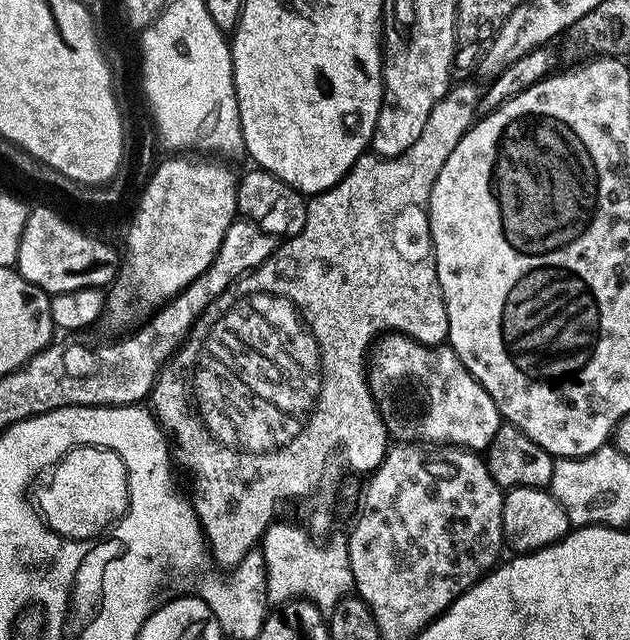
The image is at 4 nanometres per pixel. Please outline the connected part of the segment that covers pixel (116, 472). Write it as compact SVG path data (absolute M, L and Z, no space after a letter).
M109 443L73 447L50 474L35 503L44 524L61 538L80 539L84 547L89 547L89 543L101 543L105 535L113 535L129 519L129 511L133 511L133 475L129 475L129 463L117 447L109 447Z

